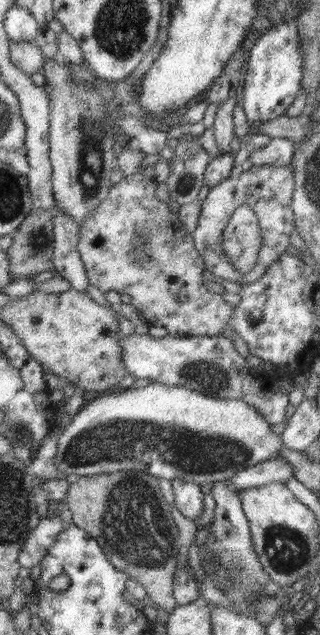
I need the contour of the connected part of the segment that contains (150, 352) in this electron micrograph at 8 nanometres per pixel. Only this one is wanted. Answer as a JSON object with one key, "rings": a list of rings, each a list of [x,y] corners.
{"rings":[[[120,334],[118,343],[122,346],[122,364],[126,367],[128,375],[137,379],[149,379],[152,382],[164,386],[181,386],[193,391],[198,391],[203,395],[214,399],[236,399],[254,406],[257,412],[270,424],[286,424],[286,409],[288,409],[289,397],[278,392],[279,382],[270,381],[270,373],[263,368],[250,367],[246,358],[240,356],[236,351],[234,341],[231,338],[224,338],[218,334],[216,336],[198,336],[190,338],[172,337],[166,335],[155,339],[147,335],[130,335],[130,337]]]}

